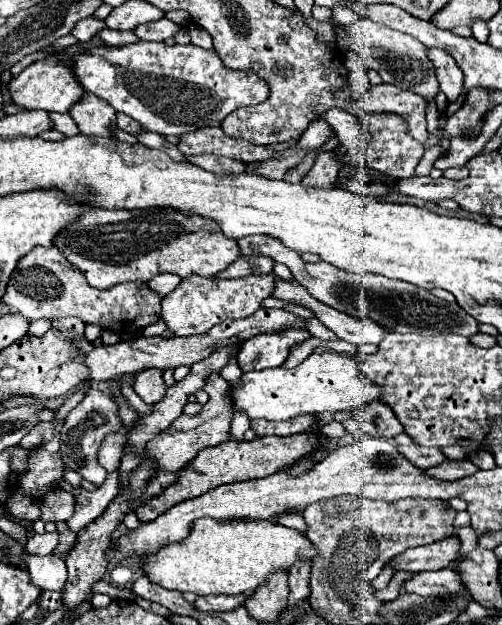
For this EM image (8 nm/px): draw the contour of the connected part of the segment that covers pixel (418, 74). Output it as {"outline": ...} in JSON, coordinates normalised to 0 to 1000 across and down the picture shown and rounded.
{"outline":[[[717,30],[705,40],[689,40],[689,53],[697,56],[701,82],[709,82],[725,98],[733,98],[733,107],[753,114],[765,133],[785,133],[789,139],[809,139],[813,146],[825,146],[841,155],[869,155],[876,139],[873,126],[865,123],[865,101],[853,94],[853,78],[845,69],[833,69],[833,62],[785,50],[777,43],[761,43],[737,30]]]}

